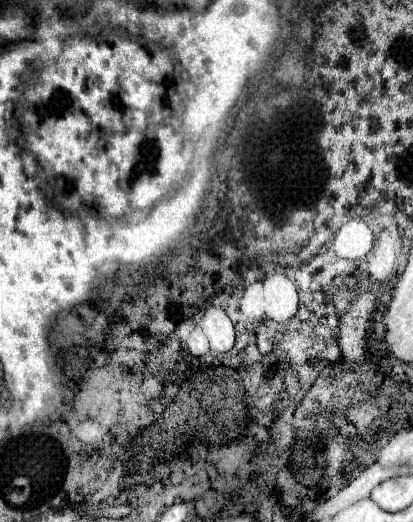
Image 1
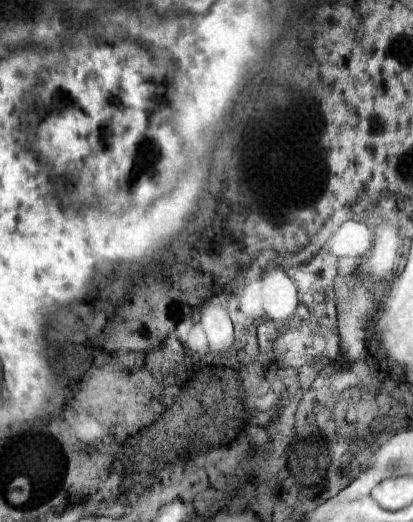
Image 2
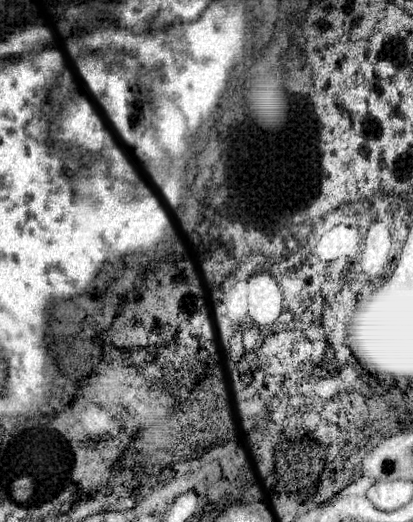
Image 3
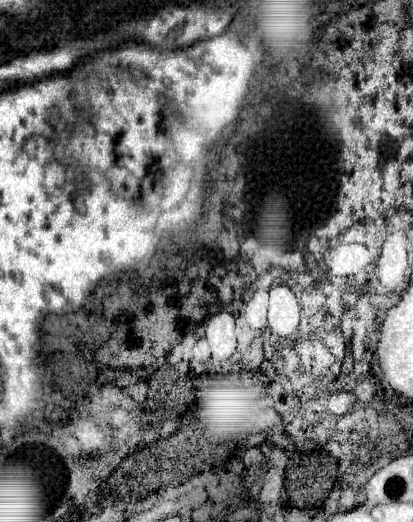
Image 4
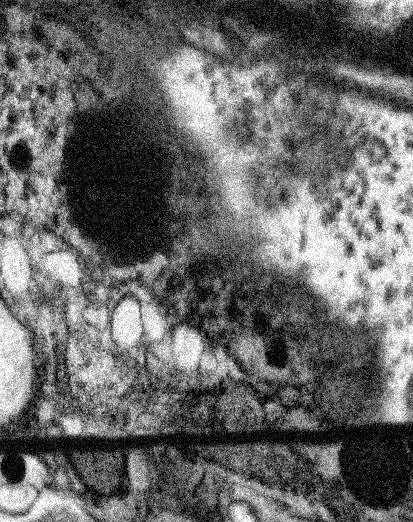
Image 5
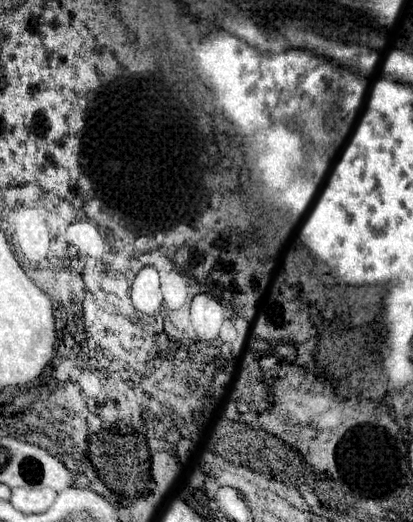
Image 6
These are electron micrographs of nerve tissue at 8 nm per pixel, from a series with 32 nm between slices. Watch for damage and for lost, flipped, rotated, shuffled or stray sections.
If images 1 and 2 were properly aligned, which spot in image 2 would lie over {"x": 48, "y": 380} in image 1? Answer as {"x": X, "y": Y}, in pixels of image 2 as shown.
{"x": 48, "y": 380}

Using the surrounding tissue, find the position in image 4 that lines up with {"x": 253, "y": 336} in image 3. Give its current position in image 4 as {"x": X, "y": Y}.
{"x": 273, "y": 349}

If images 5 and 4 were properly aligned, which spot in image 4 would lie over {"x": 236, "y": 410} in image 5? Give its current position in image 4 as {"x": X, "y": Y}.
{"x": 173, "y": 392}

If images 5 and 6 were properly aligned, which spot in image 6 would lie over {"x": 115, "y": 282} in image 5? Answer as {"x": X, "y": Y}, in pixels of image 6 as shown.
{"x": 135, "y": 253}

